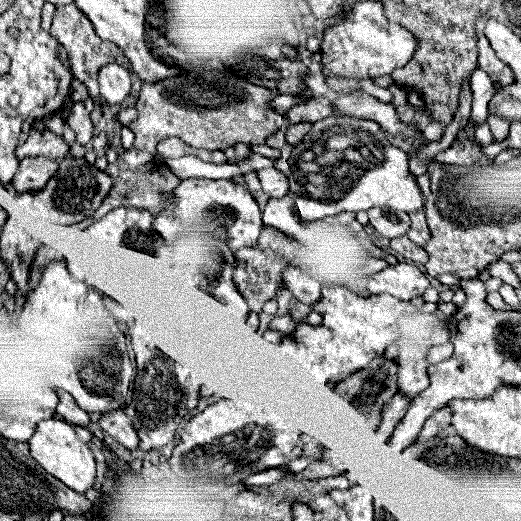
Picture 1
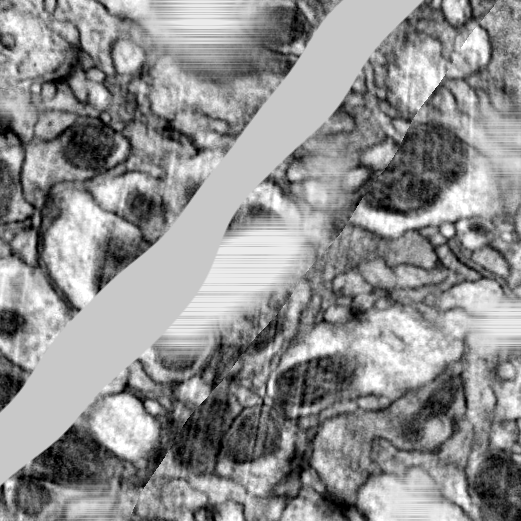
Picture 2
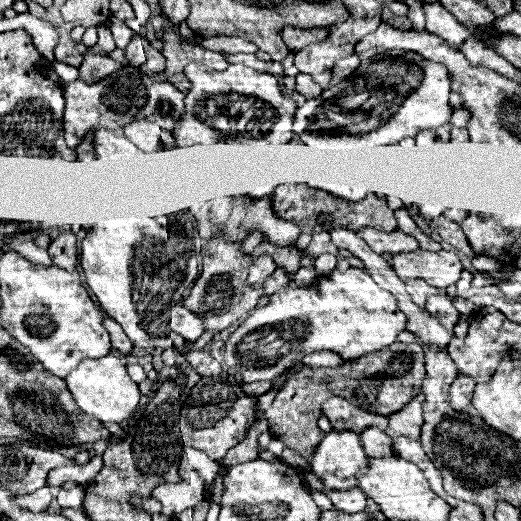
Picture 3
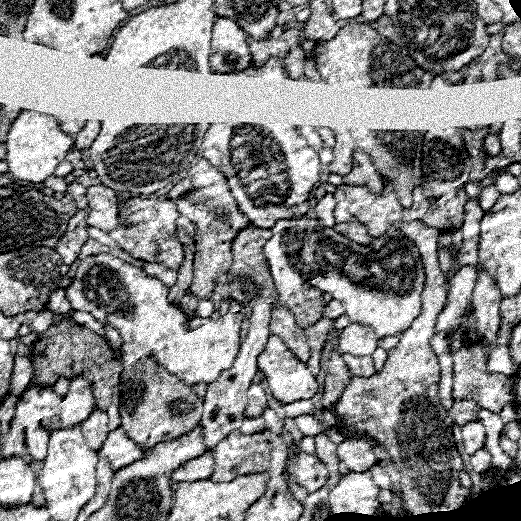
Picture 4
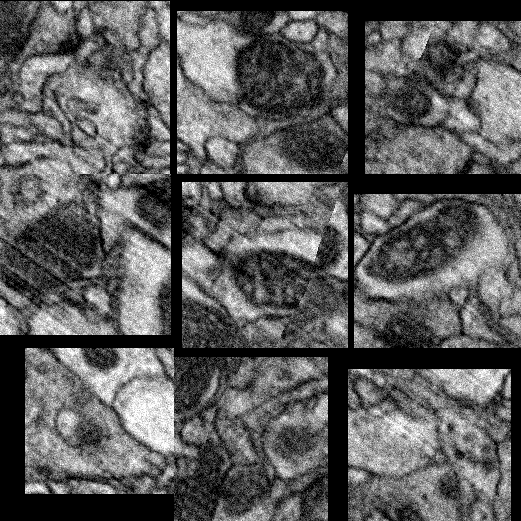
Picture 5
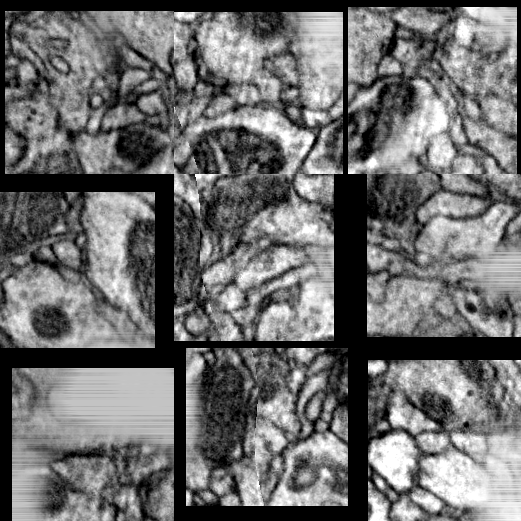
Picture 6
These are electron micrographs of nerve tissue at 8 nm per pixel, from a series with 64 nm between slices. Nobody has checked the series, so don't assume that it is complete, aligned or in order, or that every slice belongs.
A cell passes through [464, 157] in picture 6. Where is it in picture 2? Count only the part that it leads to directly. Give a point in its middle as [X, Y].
[505, 238]

